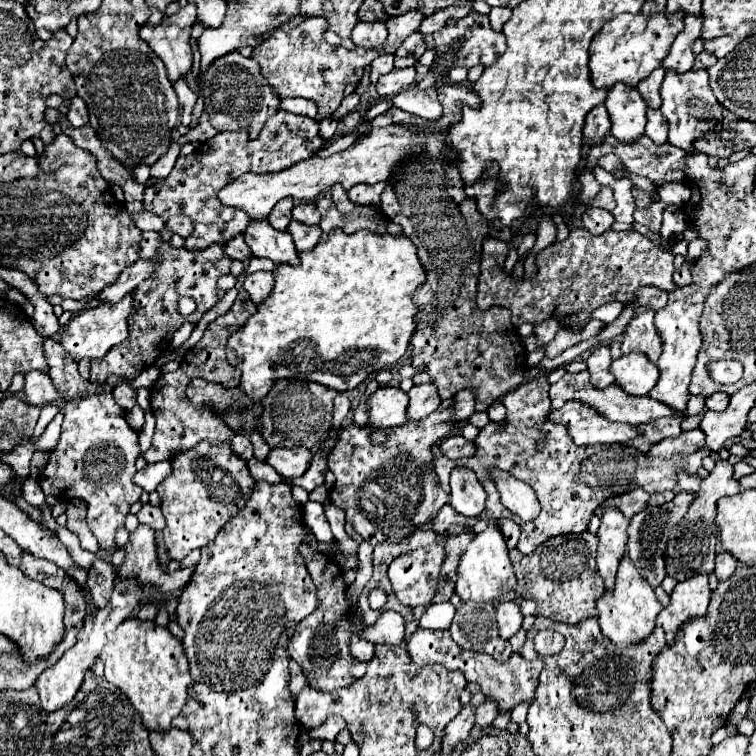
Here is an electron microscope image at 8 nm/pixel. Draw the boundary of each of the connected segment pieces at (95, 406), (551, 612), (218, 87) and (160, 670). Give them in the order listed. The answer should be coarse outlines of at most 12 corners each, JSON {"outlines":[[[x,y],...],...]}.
{"outlines":[[[111,393],[67,403],[39,473],[83,499],[107,553],[139,501],[141,450]],[[597,535],[553,537],[515,591],[553,621],[597,617]],[[231,51],[201,75],[217,131],[255,139],[281,97],[253,57]],[[133,617],[101,651],[145,729],[169,731],[193,685],[181,641]]]}

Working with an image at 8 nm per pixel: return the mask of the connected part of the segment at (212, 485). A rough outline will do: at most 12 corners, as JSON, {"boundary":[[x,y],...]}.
{"boundary":[[229,443],[171,459],[157,491],[171,559],[211,543],[255,479]]}

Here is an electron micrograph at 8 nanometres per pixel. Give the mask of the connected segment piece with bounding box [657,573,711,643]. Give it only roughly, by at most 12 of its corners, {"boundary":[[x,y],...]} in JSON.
{"boundary":[[703,573],[675,585],[657,617],[667,643],[687,619],[707,615]]}

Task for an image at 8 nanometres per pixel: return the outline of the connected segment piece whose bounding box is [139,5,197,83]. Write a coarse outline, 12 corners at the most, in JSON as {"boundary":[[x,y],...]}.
{"boundary":[[185,5],[139,35],[171,83],[191,71],[195,7]]}

